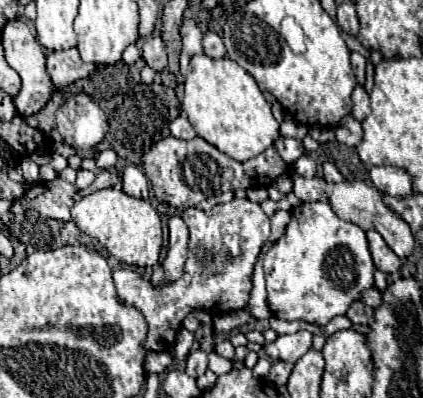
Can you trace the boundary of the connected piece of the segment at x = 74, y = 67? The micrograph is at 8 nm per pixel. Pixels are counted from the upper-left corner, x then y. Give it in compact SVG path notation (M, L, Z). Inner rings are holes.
M69 48L69 50L51 53L46 59L46 69L51 76L53 88L59 90L73 84L79 78L87 78L95 70L95 66L85 64L79 58L77 48Z

